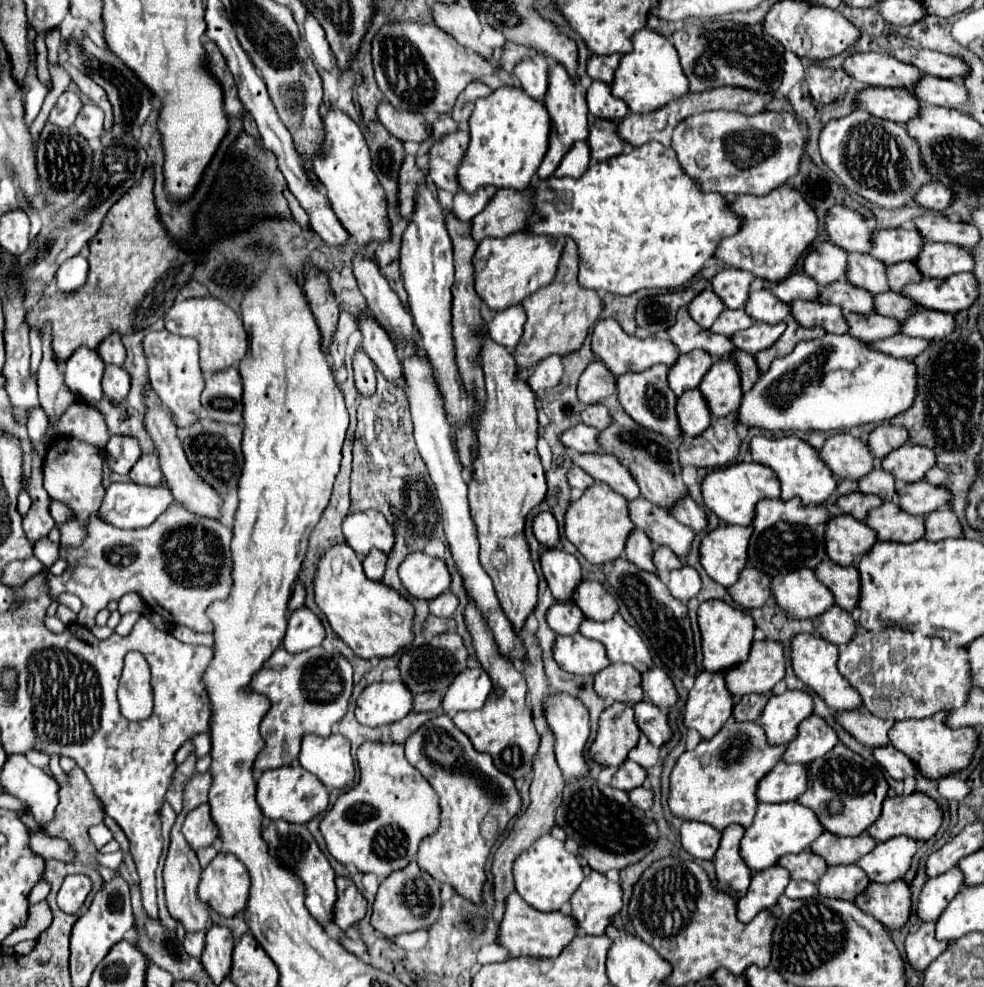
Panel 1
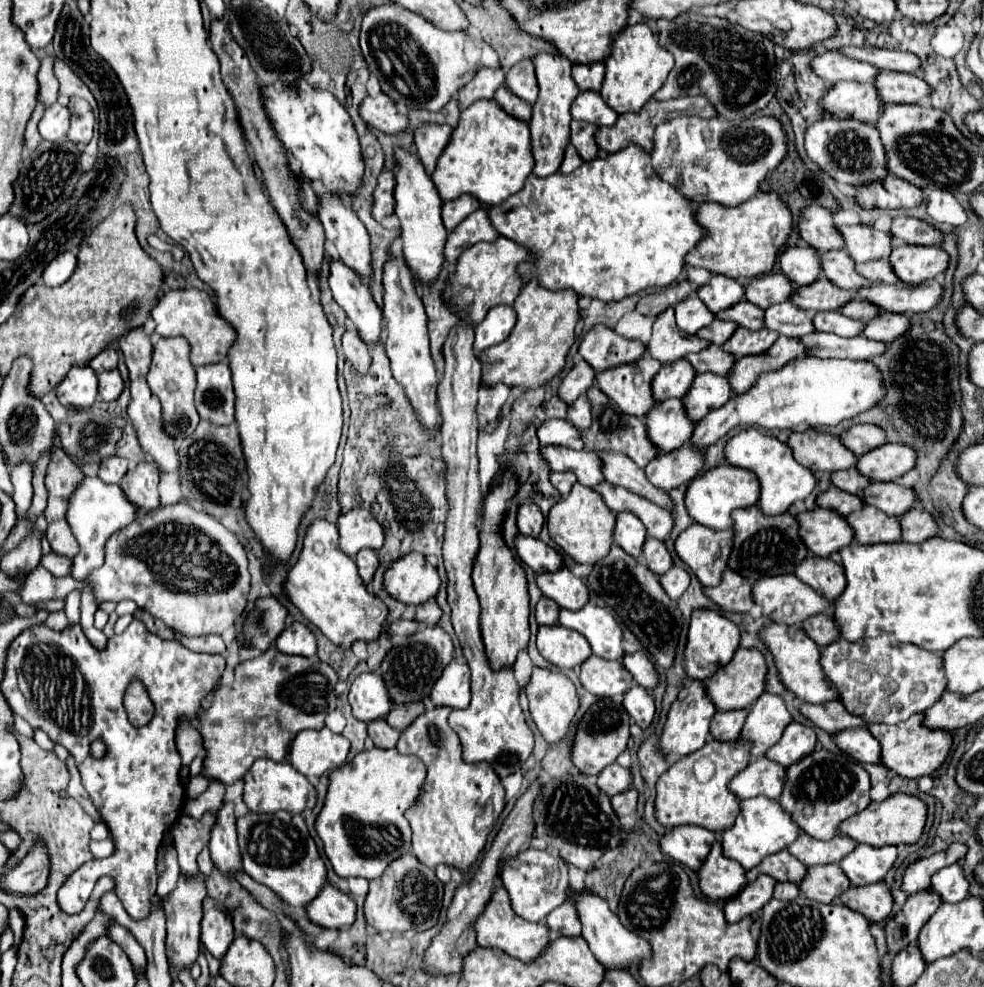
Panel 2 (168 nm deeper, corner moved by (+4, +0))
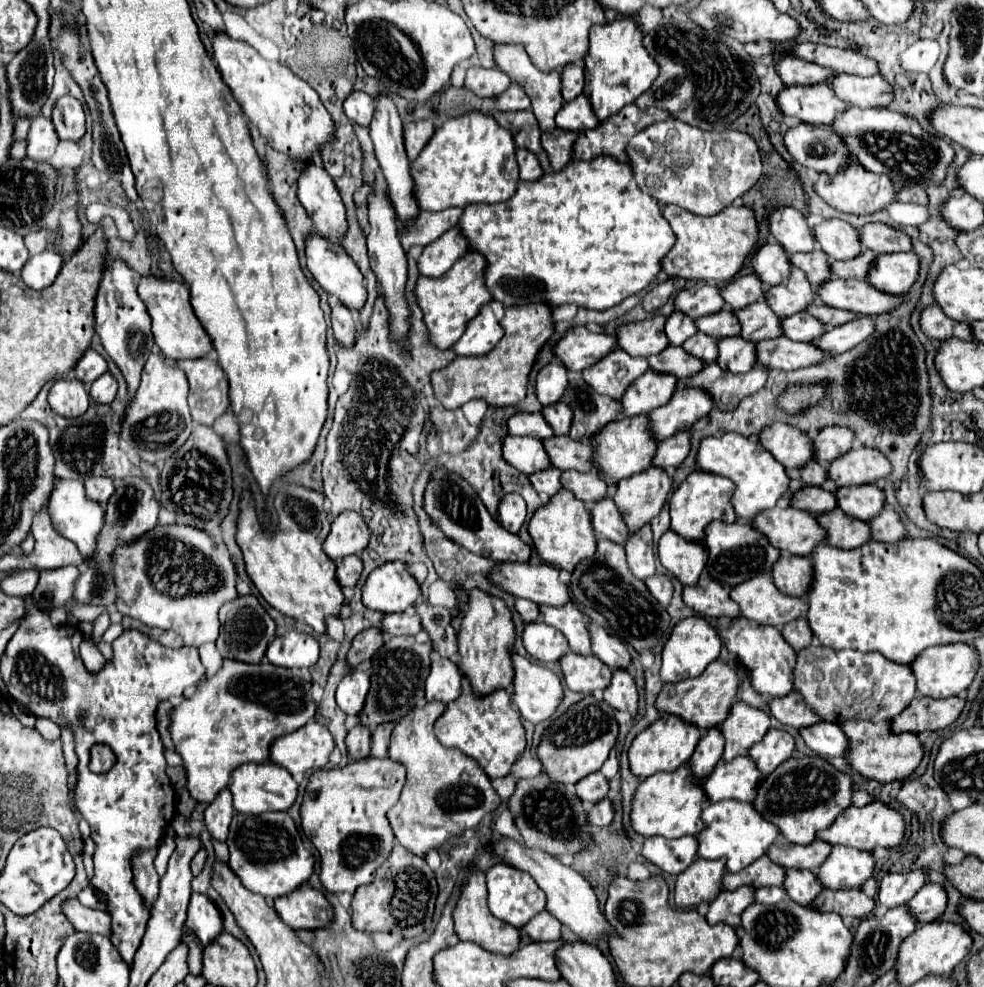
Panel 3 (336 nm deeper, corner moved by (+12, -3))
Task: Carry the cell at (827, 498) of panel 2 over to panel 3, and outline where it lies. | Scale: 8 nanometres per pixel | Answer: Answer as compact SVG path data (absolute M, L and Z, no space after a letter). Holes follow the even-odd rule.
M803 486L791 496L791 506L811 514L821 514L833 510L837 506L837 500L829 490L821 486Z

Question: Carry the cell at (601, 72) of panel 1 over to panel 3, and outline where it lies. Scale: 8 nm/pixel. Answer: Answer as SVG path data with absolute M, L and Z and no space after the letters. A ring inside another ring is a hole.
M569 64L561 68L561 96L565 102L577 98L583 92L585 76L583 76L583 64Z

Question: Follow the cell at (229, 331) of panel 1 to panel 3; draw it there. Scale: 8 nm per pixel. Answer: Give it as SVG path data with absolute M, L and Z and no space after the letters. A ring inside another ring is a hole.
M143 274L139 280L139 296L145 302L149 316L153 320L153 338L155 344L161 348L161 352L171 358L201 358L207 356L207 352L213 348L209 334L203 330L201 322L197 320L191 302L189 302L189 288L181 282L165 280L153 274Z

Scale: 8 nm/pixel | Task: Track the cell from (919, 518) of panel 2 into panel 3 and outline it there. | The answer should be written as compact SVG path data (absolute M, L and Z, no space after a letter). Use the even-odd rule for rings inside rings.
M885 506L881 514L877 514L877 518L871 518L869 526L871 526L871 540L877 542L897 542L905 536L905 528L899 516L889 506Z

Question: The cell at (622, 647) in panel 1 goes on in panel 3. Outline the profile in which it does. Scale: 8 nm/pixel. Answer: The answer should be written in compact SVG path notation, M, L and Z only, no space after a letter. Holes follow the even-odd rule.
M567 602L565 606L539 606L541 618L545 624L561 630L569 642L571 652L589 656L591 654L591 640L587 632L585 618L577 610L573 602Z

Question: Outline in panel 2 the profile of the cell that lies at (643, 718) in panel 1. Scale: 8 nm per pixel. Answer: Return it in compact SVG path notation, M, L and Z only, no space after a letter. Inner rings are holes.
M633 683L633 687L625 693L623 707L627 709L627 713L633 717L633 721L643 731L649 729L649 725L651 725L651 721L655 717L655 703L653 703L653 697L651 697L651 693L647 689Z

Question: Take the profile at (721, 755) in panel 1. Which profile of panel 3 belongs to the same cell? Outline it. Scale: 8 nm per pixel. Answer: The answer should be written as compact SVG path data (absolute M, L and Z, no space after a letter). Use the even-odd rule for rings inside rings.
M683 764L677 772L657 772L645 778L635 790L631 802L631 826L643 838L663 836L663 838L681 838L685 834L697 834L705 824L699 820L703 804L707 796L701 788L701 782L691 776L687 764Z

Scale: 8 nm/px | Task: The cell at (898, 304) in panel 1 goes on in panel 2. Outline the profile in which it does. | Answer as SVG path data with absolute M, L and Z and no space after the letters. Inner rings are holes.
M853 299L845 307L839 309L843 315L851 319L859 319L863 323L869 323L877 315L881 315L881 307L873 307L873 303L865 303L865 299Z

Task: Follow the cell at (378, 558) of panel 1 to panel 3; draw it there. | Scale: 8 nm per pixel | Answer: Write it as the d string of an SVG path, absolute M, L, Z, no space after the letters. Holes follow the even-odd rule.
M345 556L339 564L337 564L337 582L343 586L343 588L355 588L359 576L361 576L361 570L363 570L363 562L359 556Z

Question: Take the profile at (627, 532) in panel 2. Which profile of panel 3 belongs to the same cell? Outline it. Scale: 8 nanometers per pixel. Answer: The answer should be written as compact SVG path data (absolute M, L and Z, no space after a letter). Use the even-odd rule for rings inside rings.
M611 496L601 498L601 502L597 502L597 506L589 510L589 514L591 514L591 524L599 536L605 536L617 544L621 544L629 536L629 530L621 514L617 512L617 506Z

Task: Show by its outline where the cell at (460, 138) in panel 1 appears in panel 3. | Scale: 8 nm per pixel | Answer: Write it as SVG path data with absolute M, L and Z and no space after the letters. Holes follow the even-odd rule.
M417 120L417 122L409 122L403 128L403 138L405 138L405 150L407 156L411 160L415 160L419 156L419 152L425 148L425 144L429 142L429 138L433 136L435 126L433 120Z

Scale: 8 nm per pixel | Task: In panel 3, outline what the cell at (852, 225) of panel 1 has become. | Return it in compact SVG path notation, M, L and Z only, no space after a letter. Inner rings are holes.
M779 208L769 212L769 230L787 254L811 252L815 248L813 230L805 216L795 208Z

